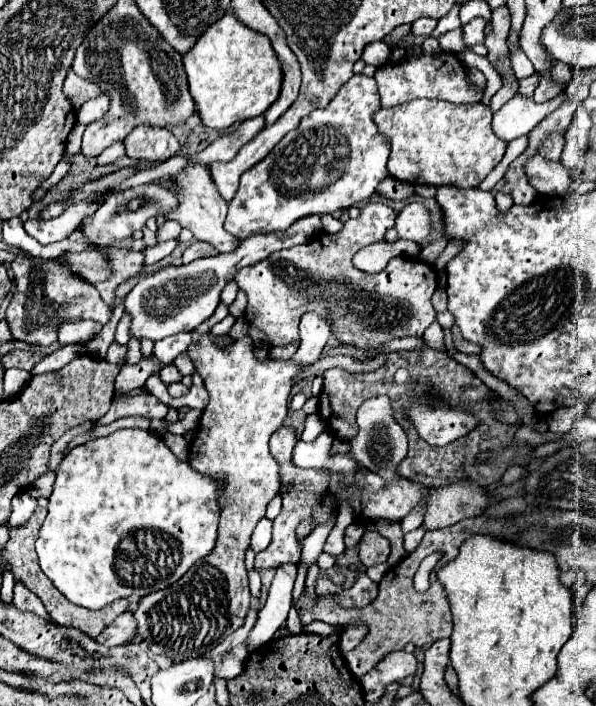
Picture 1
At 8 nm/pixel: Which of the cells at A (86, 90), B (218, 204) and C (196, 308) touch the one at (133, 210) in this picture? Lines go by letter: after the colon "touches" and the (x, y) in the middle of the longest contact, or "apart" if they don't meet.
A: apart
B: touches (174, 195)
C: apart

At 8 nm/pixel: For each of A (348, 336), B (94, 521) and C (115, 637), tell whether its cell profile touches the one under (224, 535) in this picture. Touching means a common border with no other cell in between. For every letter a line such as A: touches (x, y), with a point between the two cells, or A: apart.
A: touches (310, 312)
B: touches (201, 557)
C: touches (136, 623)

